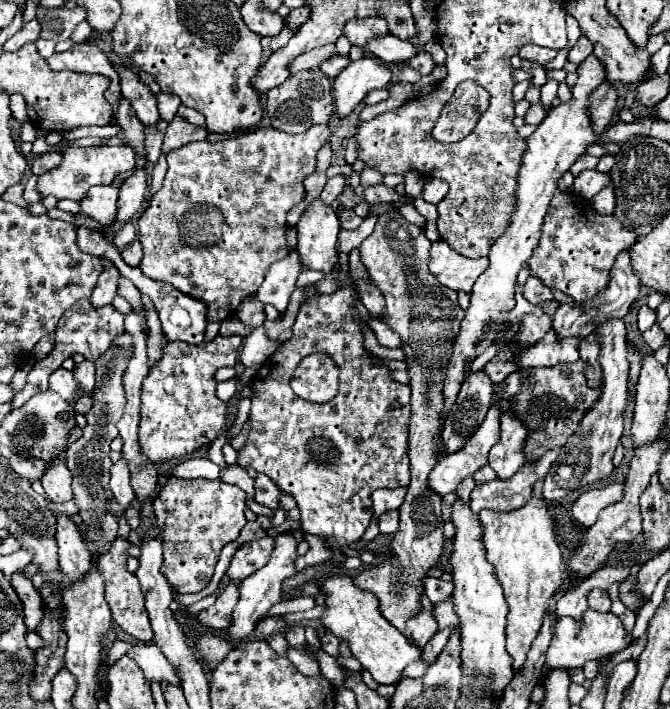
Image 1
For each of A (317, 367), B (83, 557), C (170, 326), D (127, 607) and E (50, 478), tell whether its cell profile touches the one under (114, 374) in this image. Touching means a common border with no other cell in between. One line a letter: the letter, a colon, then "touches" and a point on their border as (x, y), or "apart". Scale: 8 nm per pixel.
A: apart
B: touches (84, 543)
C: apart
D: touches (104, 551)
E: touches (71, 476)

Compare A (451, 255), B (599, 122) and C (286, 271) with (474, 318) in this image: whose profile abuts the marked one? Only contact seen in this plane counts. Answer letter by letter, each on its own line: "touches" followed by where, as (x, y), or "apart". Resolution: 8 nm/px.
A: touches (481, 274)
B: touches (588, 110)
C: apart

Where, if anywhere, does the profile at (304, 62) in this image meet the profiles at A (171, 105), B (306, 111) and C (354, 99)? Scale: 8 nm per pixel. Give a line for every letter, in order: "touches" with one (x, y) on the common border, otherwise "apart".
A: apart
B: touches (303, 69)
C: apart

